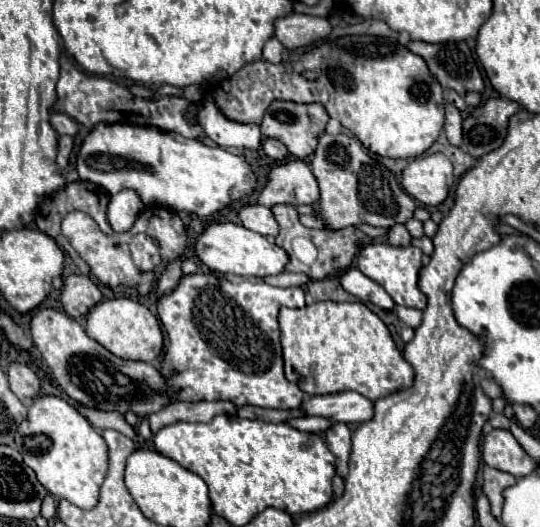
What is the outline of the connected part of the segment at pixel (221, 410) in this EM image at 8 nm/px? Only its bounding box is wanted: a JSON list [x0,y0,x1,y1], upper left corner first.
[147,402,235,434]

